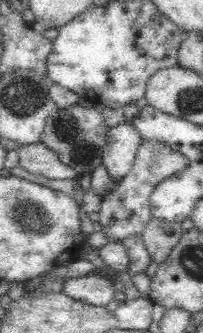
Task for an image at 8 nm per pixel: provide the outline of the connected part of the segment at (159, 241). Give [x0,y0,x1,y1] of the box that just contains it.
[141,216,182,263]

